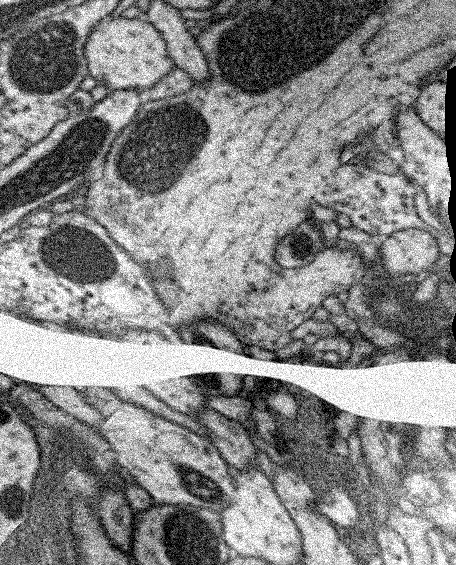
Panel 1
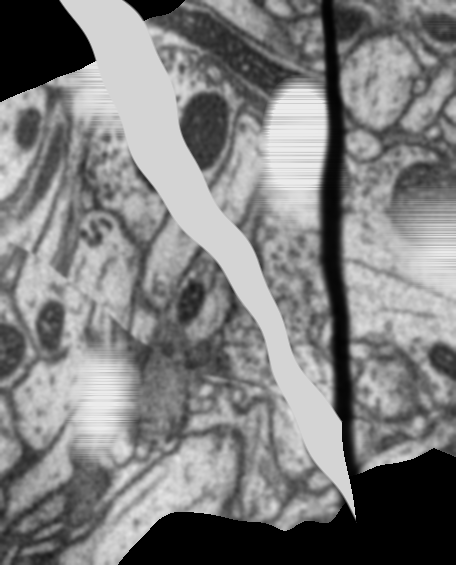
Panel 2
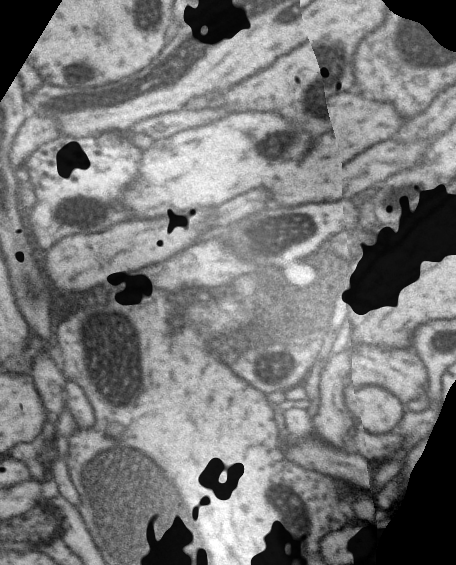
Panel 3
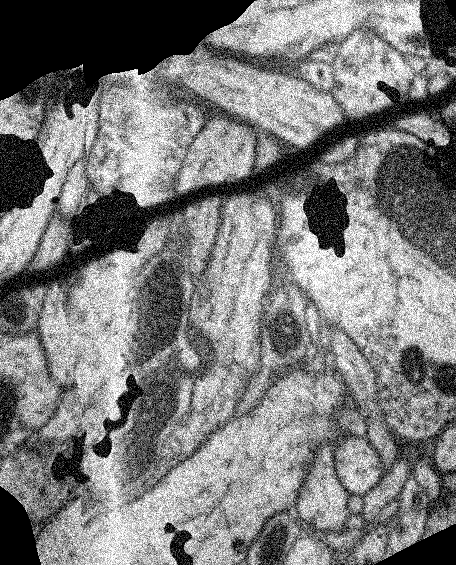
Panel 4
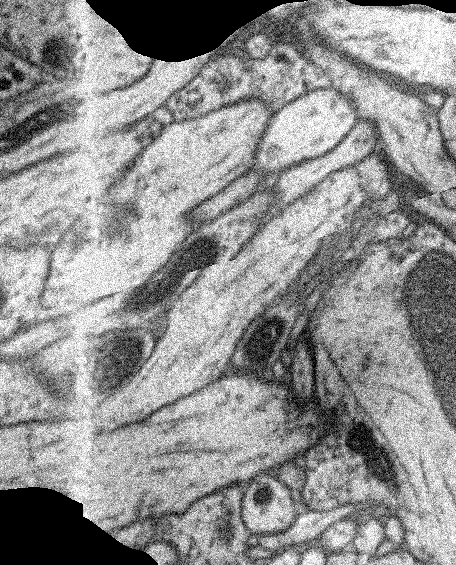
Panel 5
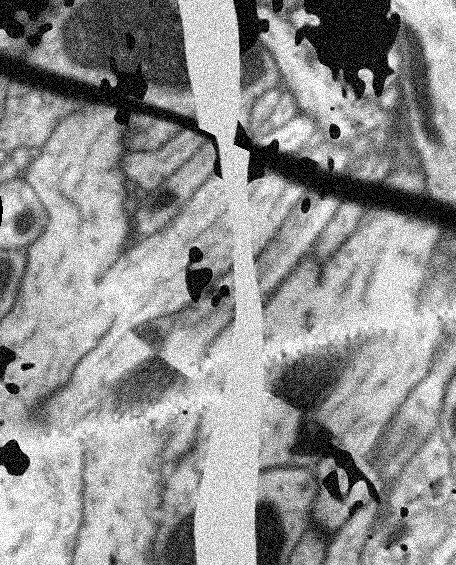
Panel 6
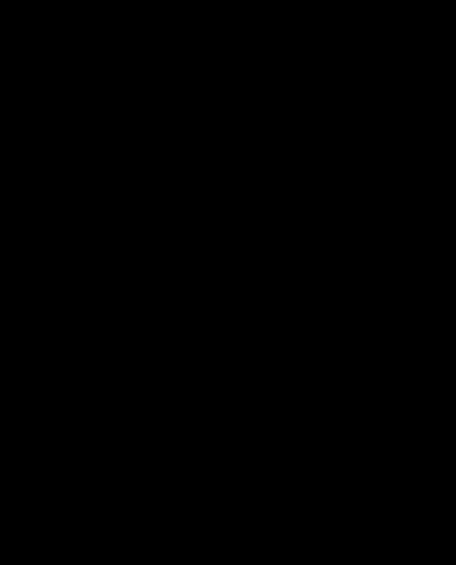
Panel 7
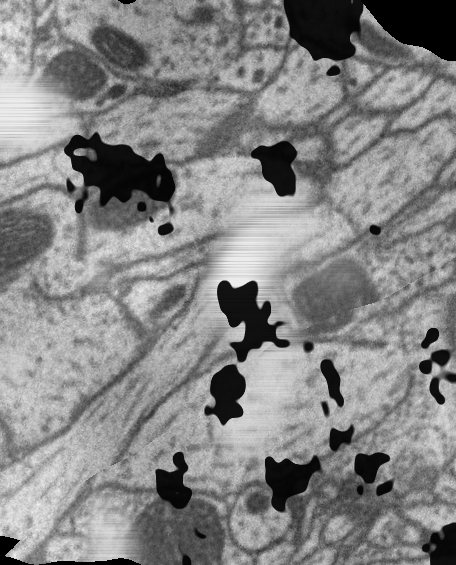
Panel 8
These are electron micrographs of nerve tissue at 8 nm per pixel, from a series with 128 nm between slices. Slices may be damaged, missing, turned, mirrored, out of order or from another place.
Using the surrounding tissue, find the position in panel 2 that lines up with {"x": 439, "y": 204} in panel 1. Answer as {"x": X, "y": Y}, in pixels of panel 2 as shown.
{"x": 361, "y": 435}

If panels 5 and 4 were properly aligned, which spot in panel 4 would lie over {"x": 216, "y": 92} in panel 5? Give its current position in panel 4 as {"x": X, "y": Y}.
{"x": 129, "y": 135}

